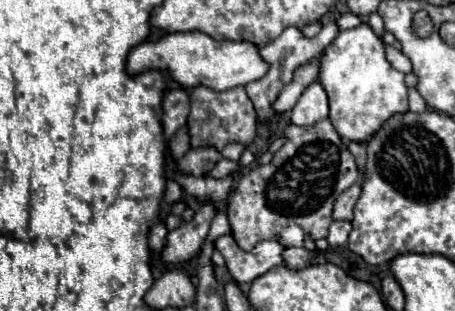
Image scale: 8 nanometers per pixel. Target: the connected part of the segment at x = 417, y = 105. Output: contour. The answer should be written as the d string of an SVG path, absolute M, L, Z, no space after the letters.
M410 88L408 96L410 96L410 110L412 112L426 112L428 110L428 104L424 102L424 98L420 96L420 92L416 88Z

